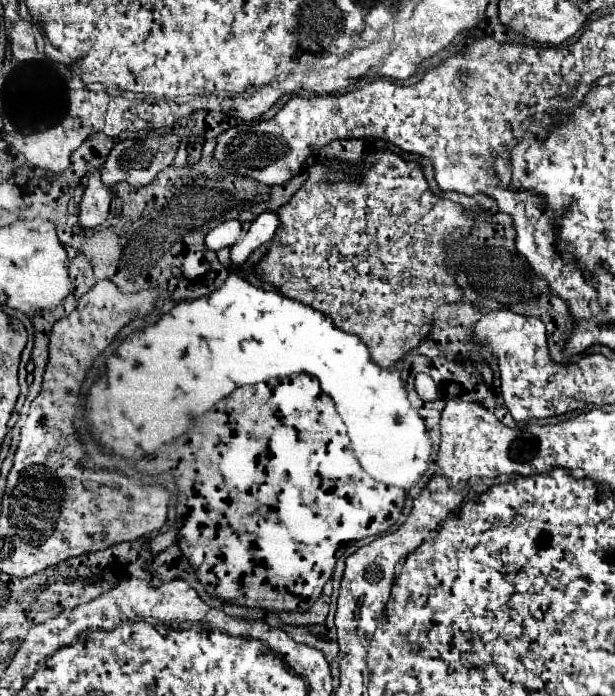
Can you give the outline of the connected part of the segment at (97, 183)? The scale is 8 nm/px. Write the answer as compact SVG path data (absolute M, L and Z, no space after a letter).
M96 170L90 176L90 182L80 200L80 224L84 228L100 226L108 218L110 202L112 202L112 190L104 188L100 170Z

